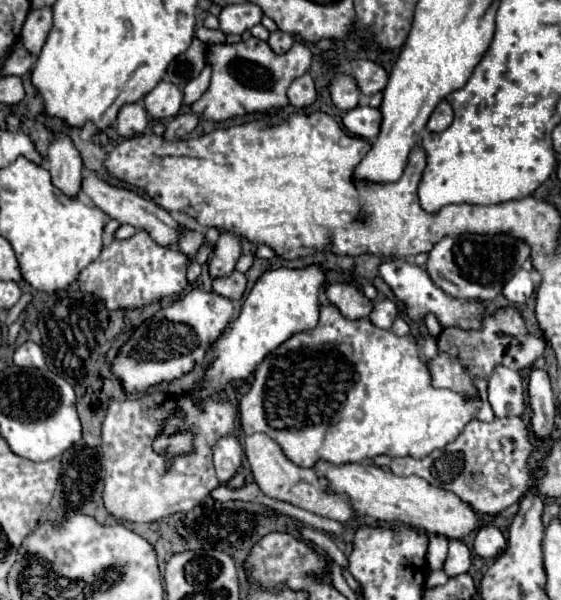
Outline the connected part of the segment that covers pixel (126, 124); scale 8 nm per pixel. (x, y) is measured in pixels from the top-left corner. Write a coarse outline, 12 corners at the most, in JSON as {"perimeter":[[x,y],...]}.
{"perimeter":[[142,104],[122,106],[118,114],[118,134],[132,138],[148,126]]}

